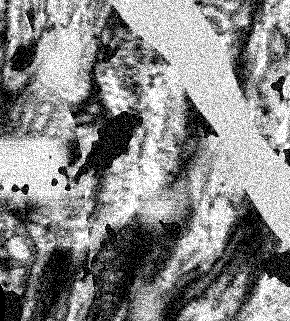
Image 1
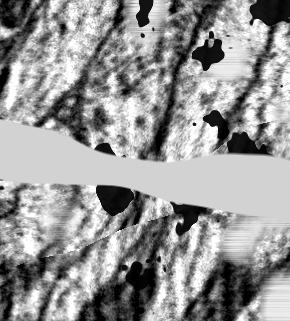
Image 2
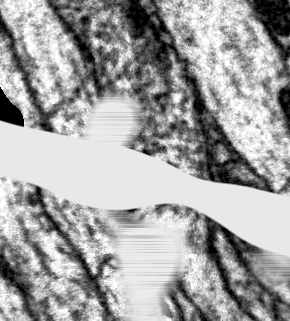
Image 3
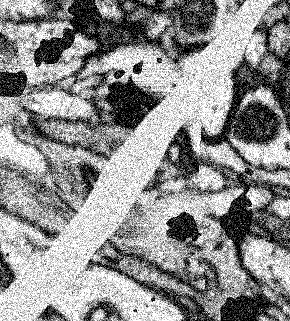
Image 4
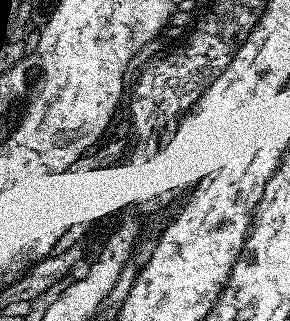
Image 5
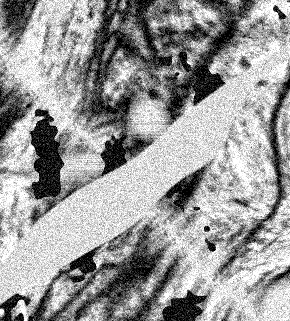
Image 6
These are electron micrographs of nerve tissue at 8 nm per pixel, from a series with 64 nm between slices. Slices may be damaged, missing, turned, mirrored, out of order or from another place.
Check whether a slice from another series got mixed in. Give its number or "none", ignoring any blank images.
4

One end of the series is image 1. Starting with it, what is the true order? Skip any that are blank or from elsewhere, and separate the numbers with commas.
1, 2, 3, 5, 6

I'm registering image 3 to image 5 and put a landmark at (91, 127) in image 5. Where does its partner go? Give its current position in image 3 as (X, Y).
(246, 148)

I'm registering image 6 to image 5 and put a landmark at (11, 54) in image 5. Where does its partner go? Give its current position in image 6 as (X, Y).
(2, 89)

